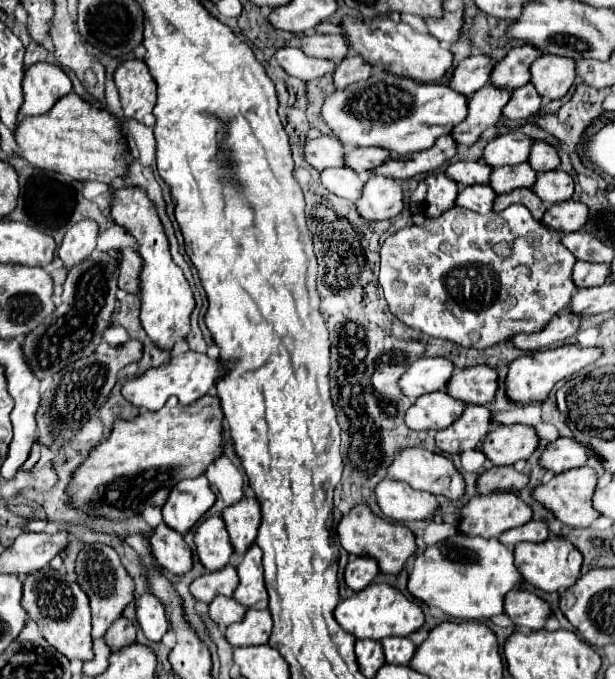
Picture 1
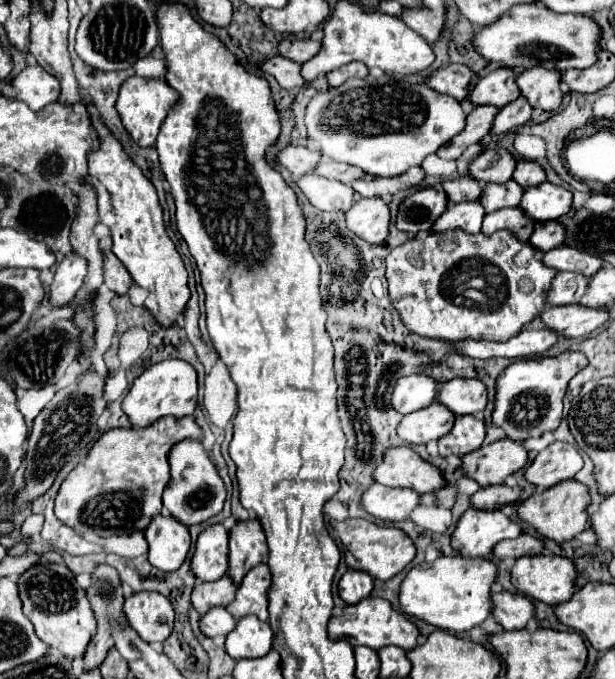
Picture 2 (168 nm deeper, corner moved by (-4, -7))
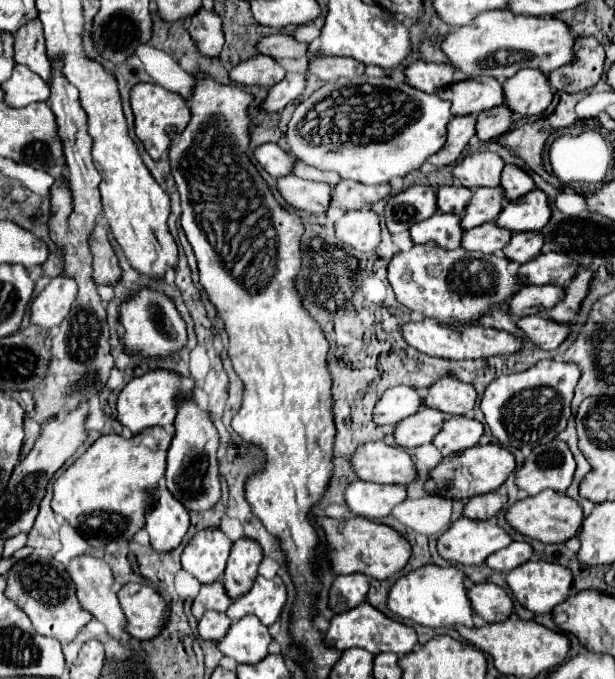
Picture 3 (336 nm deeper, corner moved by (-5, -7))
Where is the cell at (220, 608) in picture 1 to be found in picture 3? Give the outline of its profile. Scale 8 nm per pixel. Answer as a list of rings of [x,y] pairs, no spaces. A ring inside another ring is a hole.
[[[211,610],[211,612],[205,612],[203,618],[199,620],[199,636],[203,640],[219,642],[227,634],[229,626],[231,626],[231,620],[229,616],[225,616],[225,612]]]

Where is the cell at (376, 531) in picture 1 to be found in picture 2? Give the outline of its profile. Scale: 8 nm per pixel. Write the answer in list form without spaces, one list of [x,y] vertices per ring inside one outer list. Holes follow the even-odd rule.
[[[348,518],[344,522],[330,522],[342,542],[342,552],[348,568],[368,572],[372,578],[390,580],[404,570],[416,556],[416,546],[410,536],[392,526],[378,526],[364,518]]]

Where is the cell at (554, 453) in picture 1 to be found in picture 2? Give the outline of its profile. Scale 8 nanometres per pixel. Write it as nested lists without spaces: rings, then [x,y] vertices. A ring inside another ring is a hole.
[[[552,442],[526,468],[524,478],[534,486],[550,488],[558,482],[574,478],[582,466],[584,466],[582,456],[576,452],[572,444]]]

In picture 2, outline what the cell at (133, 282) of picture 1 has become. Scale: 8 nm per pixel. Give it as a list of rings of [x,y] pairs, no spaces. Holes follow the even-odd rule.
[[[104,236],[100,240],[100,250],[104,254],[104,284],[116,294],[126,294],[132,284],[132,278],[124,268],[124,264],[112,254],[110,248],[112,248],[112,238]]]

